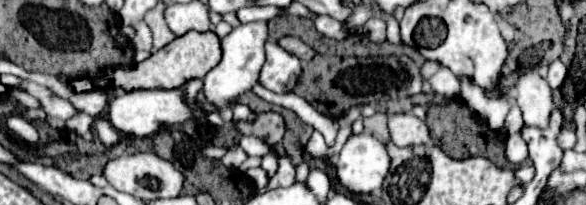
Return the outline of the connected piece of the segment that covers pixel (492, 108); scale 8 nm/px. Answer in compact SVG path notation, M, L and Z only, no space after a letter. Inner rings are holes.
M460 79L462 81L462 97L474 107L474 111L480 115L480 119L494 131L502 131L506 113L514 105L514 89L508 91L504 99L494 99L488 97L478 85L470 83L470 79Z

